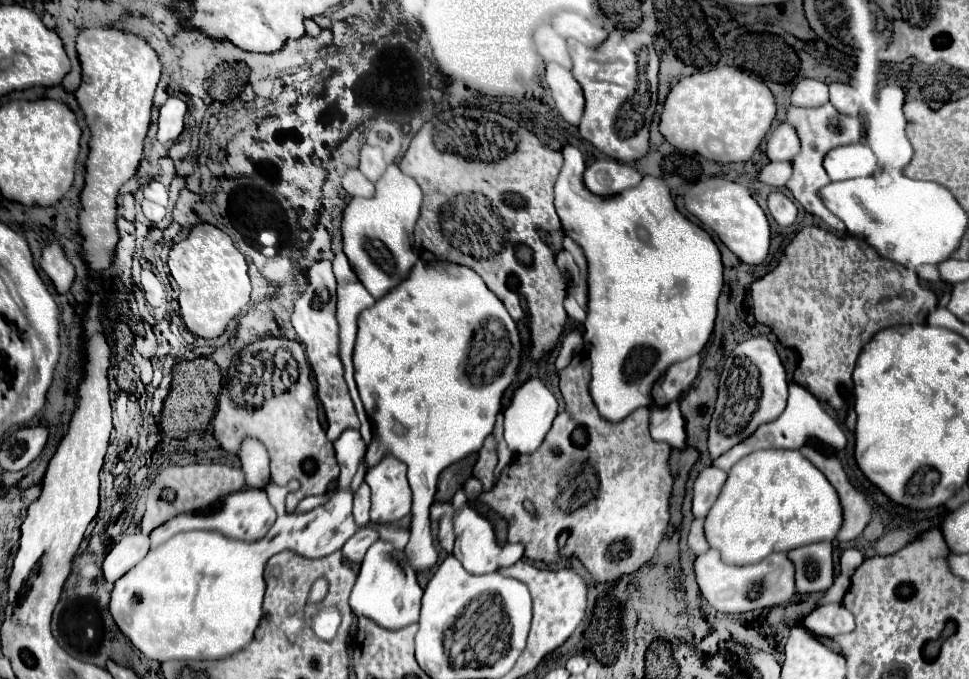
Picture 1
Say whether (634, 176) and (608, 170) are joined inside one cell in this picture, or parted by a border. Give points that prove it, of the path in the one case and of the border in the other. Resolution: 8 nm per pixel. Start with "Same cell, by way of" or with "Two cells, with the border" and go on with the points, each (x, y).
Same cell, by way of (621, 177)

